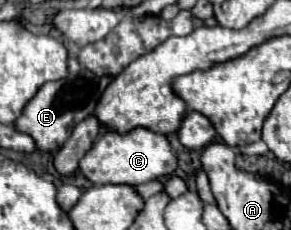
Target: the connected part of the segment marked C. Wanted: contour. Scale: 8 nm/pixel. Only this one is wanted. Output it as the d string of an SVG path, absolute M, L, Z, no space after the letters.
M136 128L122 136L116 132L104 132L90 152L80 160L80 172L94 184L146 184L164 176L174 174L178 168L178 158L168 142L168 136L156 134L146 128Z

